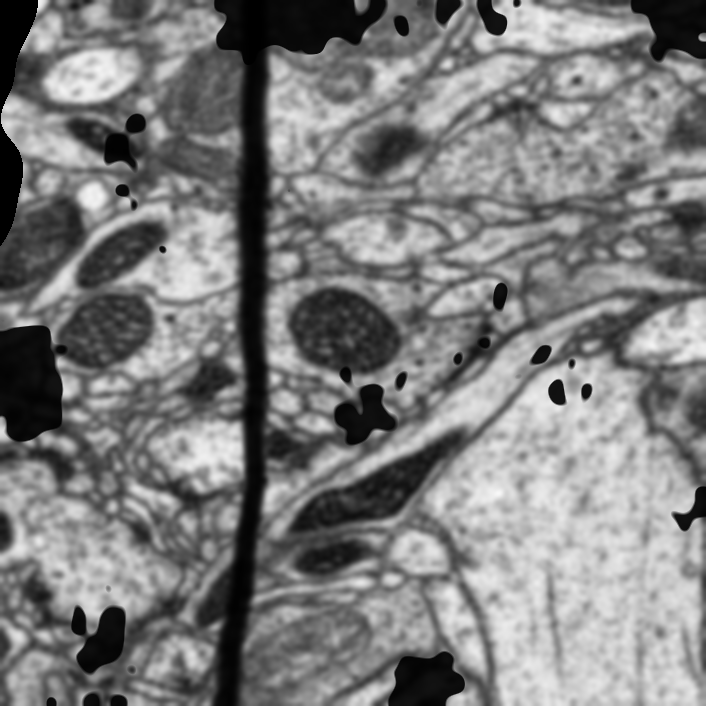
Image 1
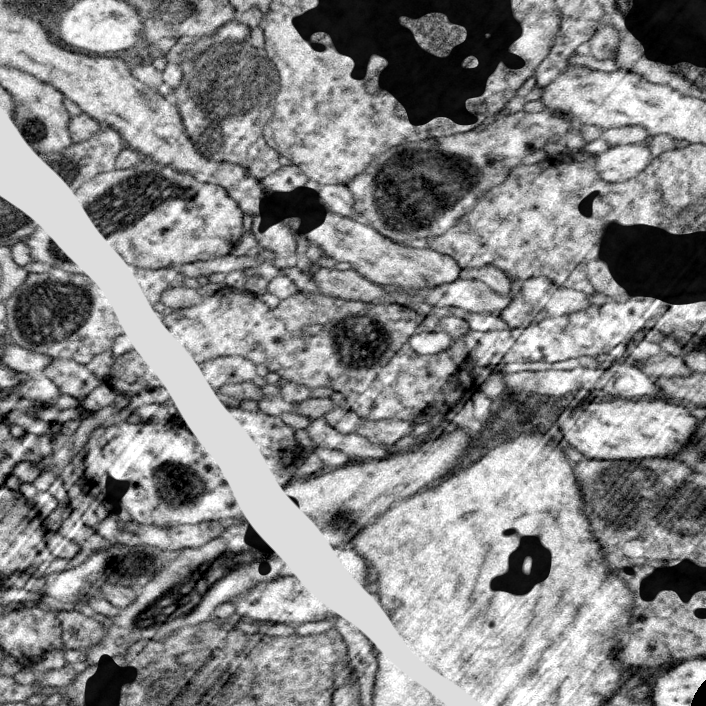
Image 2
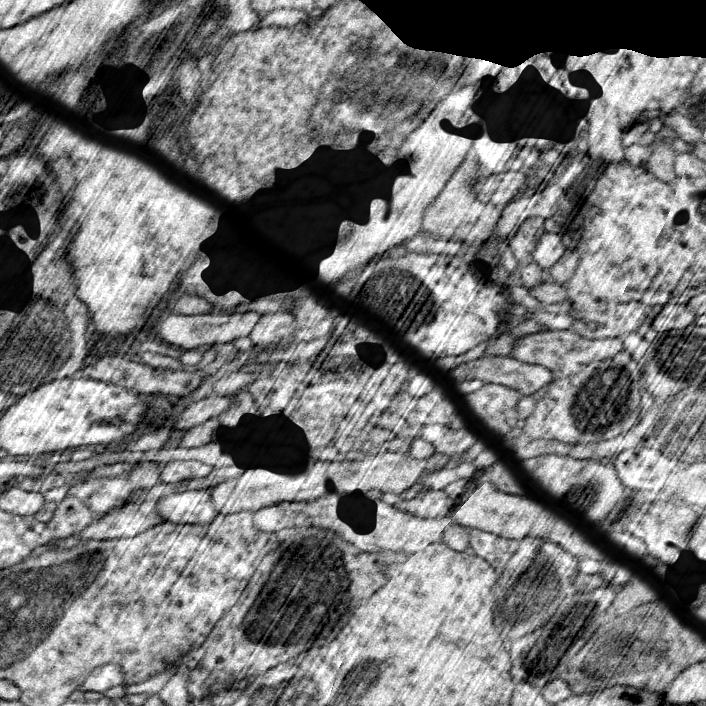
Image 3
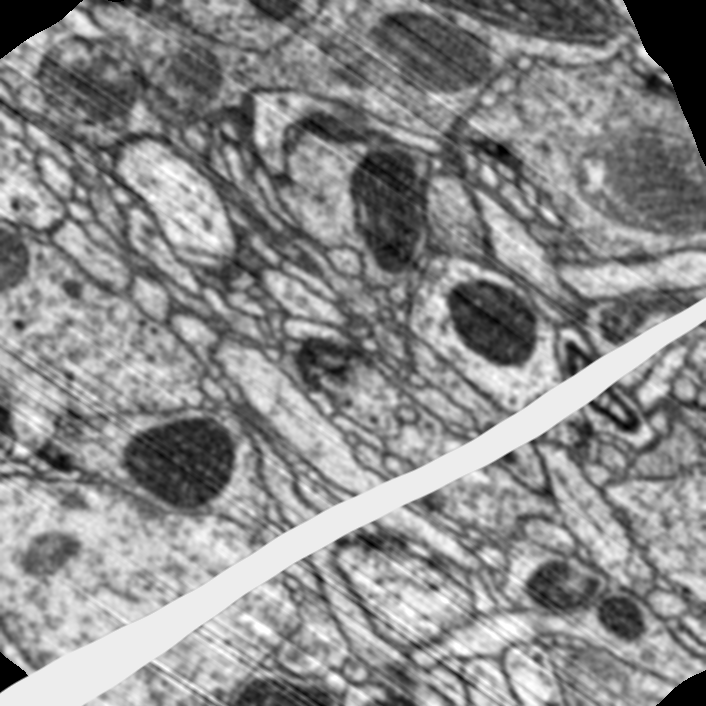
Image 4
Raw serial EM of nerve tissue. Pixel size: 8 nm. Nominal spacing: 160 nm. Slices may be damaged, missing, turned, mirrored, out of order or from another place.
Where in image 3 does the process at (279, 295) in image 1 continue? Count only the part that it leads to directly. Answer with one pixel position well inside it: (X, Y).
(299, 405)

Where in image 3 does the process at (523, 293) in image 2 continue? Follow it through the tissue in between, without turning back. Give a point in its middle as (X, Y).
(127, 520)

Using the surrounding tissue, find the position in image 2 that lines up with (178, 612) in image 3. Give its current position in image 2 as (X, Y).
(537, 204)

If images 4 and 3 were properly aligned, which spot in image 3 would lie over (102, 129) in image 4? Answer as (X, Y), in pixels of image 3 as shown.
(1, 431)

